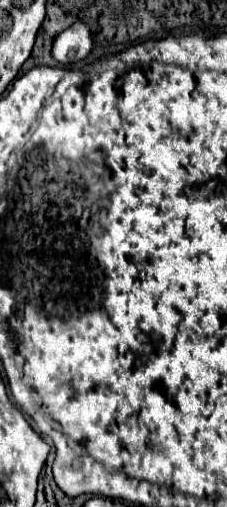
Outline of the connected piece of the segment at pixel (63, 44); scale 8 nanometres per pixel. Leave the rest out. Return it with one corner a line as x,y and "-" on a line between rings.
77,21
75,25
71,25
69,29
65,29
63,33
55,37
51,55
55,61
65,63
65,65
79,63
89,55
91,47
93,47
93,39
91,39
89,27

